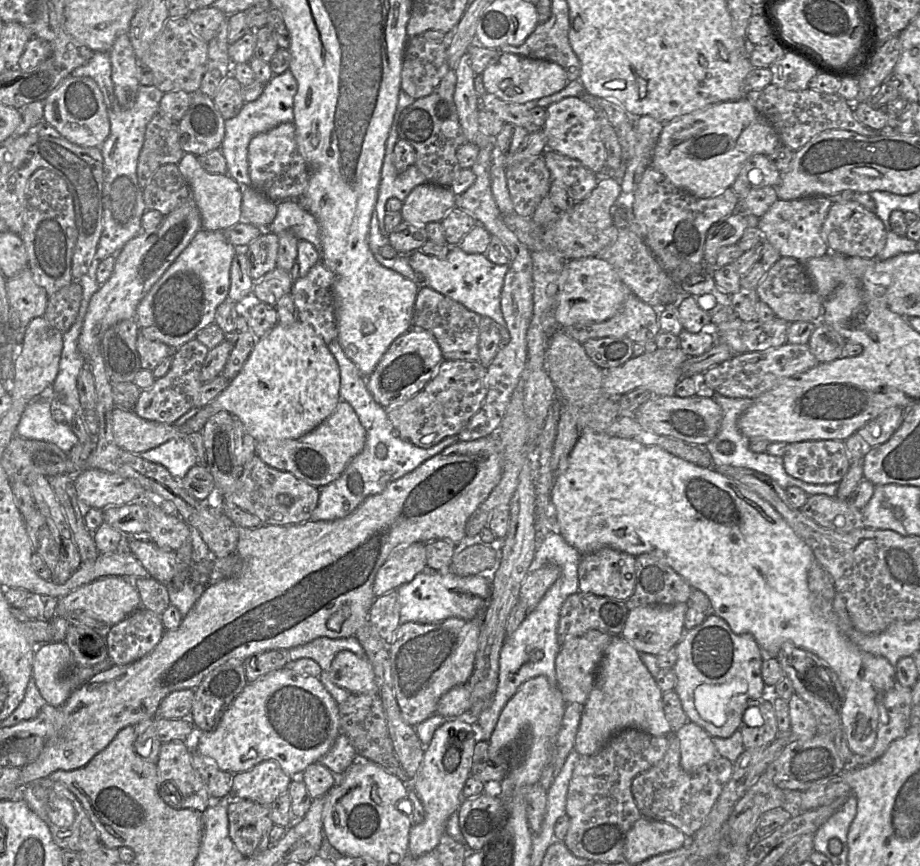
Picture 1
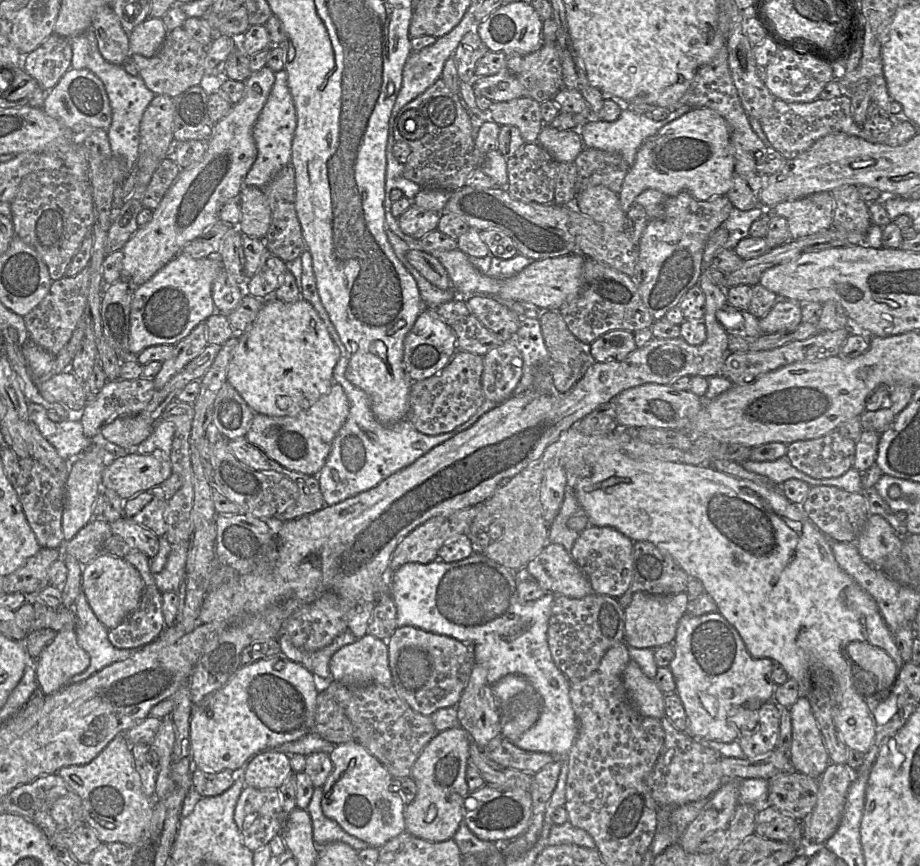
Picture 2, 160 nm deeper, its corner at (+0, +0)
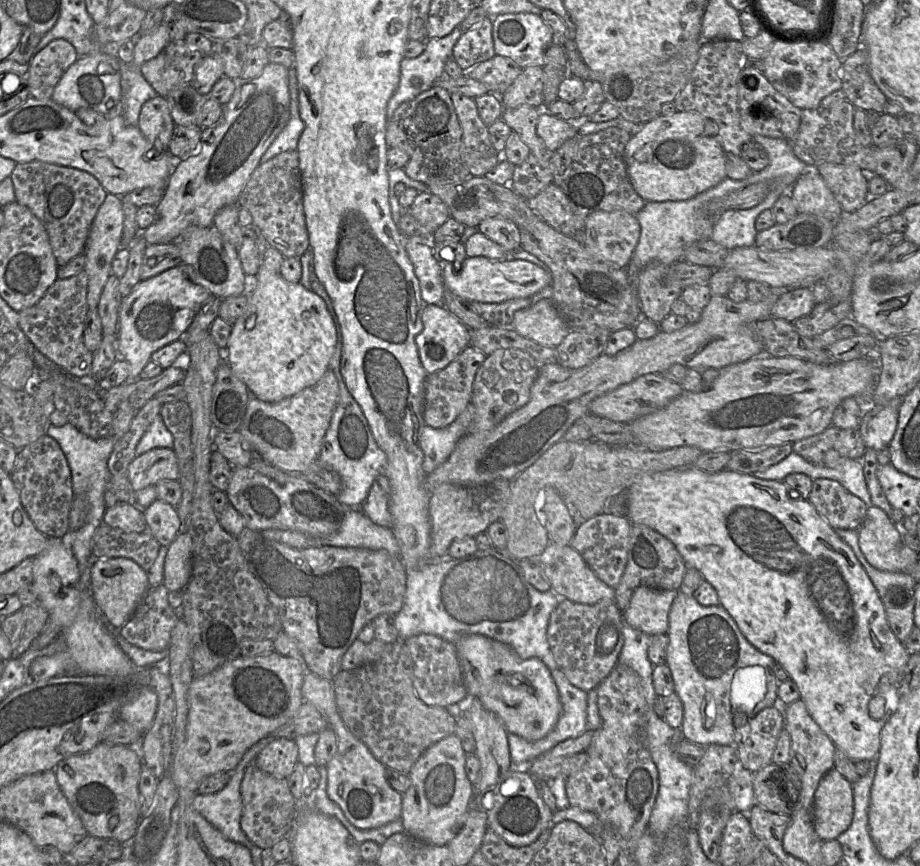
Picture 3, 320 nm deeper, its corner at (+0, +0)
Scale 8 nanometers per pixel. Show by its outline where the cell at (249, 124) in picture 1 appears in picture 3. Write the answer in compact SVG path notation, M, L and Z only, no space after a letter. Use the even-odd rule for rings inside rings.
M293 56L293 65L288 69L288 86L289 86L289 94L290 94L290 118L287 125L280 132L280 134L276 137L276 139L272 142L270 147L266 150L266 152L261 157L260 163L264 163L269 161L273 157L287 151L295 151L297 149L299 138L304 130L304 123L300 117L299 106L298 106L298 89L297 89L297 77L296 77L296 69L294 65L294 56Z

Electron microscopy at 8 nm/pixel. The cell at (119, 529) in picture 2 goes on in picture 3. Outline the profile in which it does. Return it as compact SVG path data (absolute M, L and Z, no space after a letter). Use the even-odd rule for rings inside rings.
M117 502L113 507L106 508L103 523L126 533L141 533L147 528L143 509L128 502Z

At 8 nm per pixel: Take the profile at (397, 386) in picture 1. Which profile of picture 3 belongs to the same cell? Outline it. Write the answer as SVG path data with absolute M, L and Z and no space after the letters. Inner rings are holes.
M424 305L423 330L416 336L420 362L428 375L448 366L467 346L470 329L445 306Z

